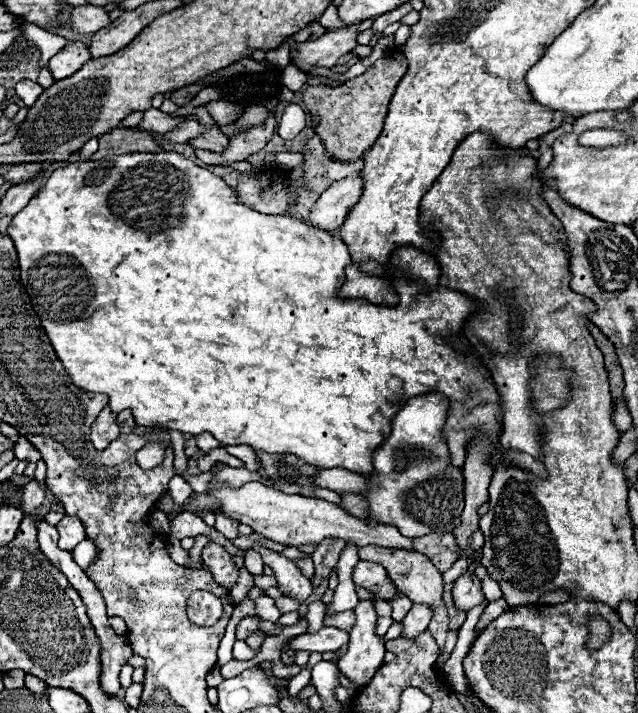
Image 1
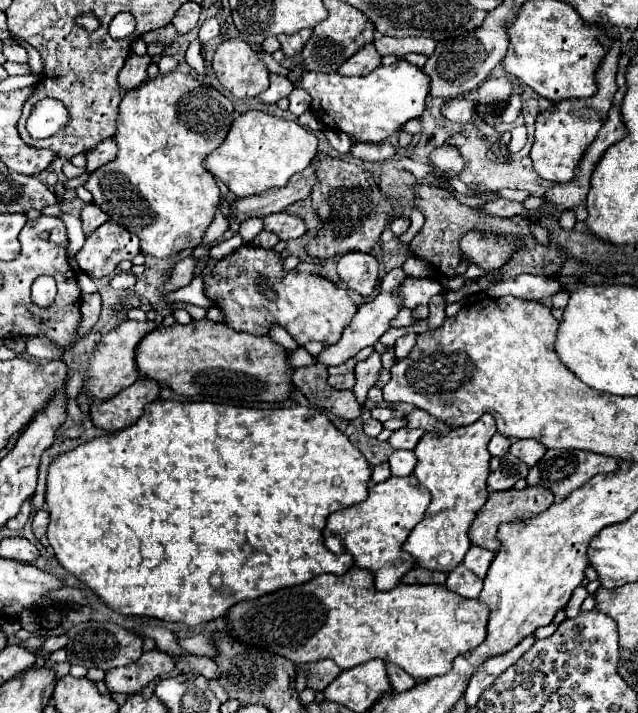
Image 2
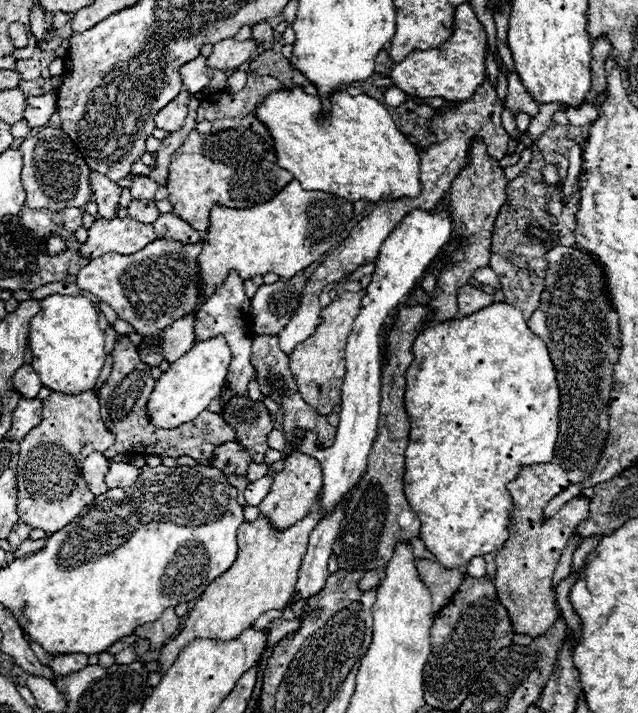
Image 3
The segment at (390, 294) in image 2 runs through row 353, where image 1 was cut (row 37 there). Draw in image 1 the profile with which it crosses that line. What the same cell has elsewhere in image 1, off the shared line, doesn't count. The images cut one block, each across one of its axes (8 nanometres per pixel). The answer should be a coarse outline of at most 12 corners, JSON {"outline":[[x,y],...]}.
{"outline":[[356,28],[300,42],[290,62],[304,72],[332,68],[358,46]]}

